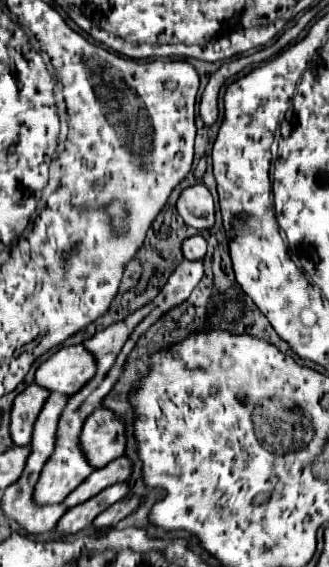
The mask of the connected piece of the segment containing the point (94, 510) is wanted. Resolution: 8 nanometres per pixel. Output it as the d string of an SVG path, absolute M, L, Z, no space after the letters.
M117 483L117 485L111 485L107 489L103 489L103 493L87 499L85 503L81 505L75 505L71 507L59 521L57 525L57 531L63 531L63 533L77 533L85 527L89 527L93 523L93 519L103 513L105 509L109 509L113 503L121 501L123 497L127 497L131 491L129 483Z

